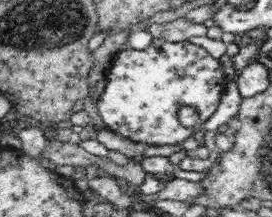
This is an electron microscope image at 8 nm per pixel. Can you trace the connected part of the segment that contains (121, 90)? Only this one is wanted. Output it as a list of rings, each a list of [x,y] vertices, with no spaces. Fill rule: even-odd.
[[[152,39],[145,50],[128,48],[116,53],[110,69],[105,73],[107,81],[105,88],[97,99],[97,108],[106,127],[134,141],[150,145],[180,145],[188,137],[194,135],[192,129],[182,126],[178,120],[180,106],[192,105],[198,110],[201,122],[216,111],[220,97],[228,82],[228,77],[222,71],[220,62],[206,52],[206,49],[192,44],[188,40],[170,42],[164,39]]]

